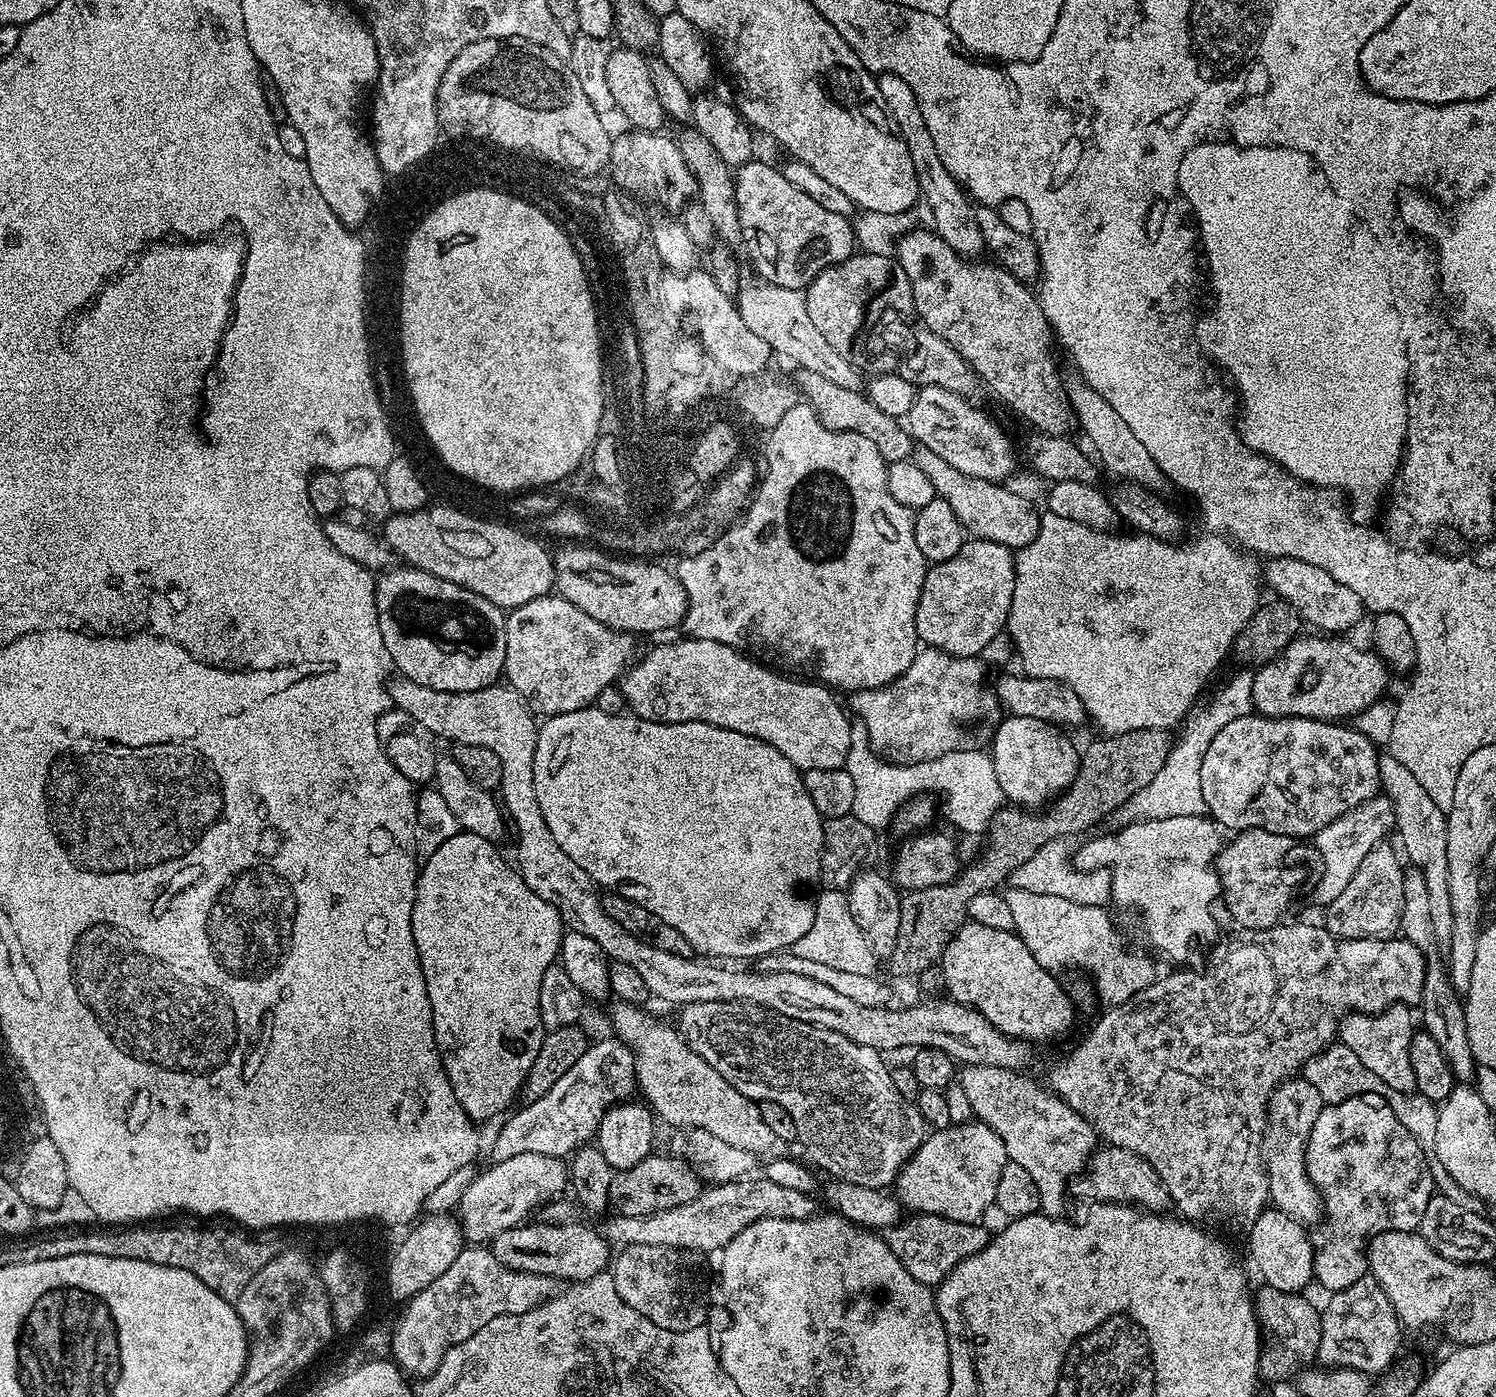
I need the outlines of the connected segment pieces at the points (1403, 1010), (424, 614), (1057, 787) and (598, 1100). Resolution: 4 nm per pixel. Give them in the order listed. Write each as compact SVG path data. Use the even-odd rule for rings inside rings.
M1392 1004L1384 1012L1347 1013L1338 1024L1339 1041L1357 1054L1372 1076L1382 1079L1391 1089L1409 1094L1416 1089L1416 1079L1409 1058L1410 1042L1416 1031L1411 1012L1413 1011L1407 1004Z
M396 566L376 580L376 609L382 642L390 650L393 669L403 679L442 692L474 692L491 688L501 679L506 662L506 616L481 596L421 568Z
M1011 714L1005 717L1004 721L1001 719L995 725L996 737L990 748L1003 799L1025 810L1039 809L1039 804L1047 796L1055 798L1071 786L1076 771L1080 768L1081 753L1078 748L1076 752L1071 738L1067 736L1069 733L1055 724Z
M615 1038L589 1043L582 1058L578 1058L542 1098L525 1103L524 1108L514 1110L506 1118L509 1119L492 1144L491 1161L506 1161L522 1153L571 1157L576 1148L587 1145L595 1137L605 1112L627 1101L637 1088L636 1061L628 1045Z

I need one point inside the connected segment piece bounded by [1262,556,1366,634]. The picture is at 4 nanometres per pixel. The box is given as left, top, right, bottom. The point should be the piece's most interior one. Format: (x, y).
(1320, 600)

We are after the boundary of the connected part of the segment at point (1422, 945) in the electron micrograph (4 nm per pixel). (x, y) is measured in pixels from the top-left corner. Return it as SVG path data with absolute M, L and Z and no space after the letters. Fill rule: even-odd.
M1408 866L1403 869L1398 883L1402 890L1399 935L1414 942L1424 956L1423 998L1420 1003L1423 1031L1428 1032L1440 1046L1454 1078L1459 1083L1469 1083L1475 1079L1478 1064L1466 1030L1463 1001L1452 986L1447 967L1442 966L1442 952L1436 943L1434 921L1430 919L1430 893L1426 890L1426 878L1419 869Z

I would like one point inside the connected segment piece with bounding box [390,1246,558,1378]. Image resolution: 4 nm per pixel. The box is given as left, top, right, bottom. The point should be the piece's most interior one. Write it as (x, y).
(475, 1289)

